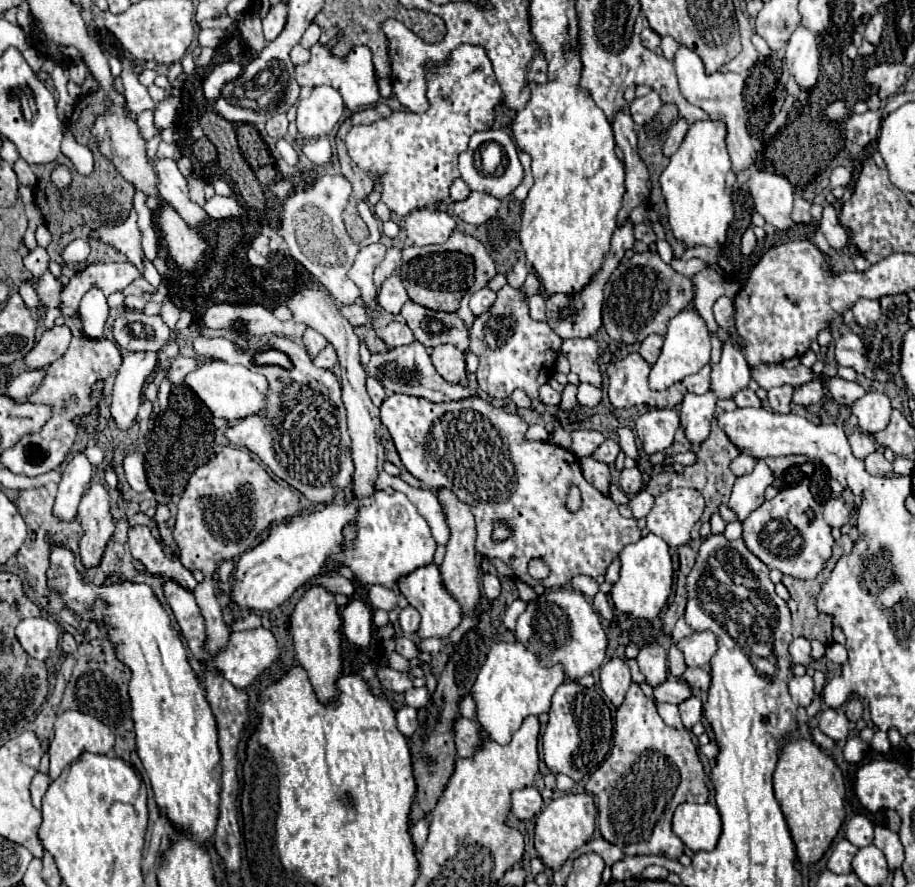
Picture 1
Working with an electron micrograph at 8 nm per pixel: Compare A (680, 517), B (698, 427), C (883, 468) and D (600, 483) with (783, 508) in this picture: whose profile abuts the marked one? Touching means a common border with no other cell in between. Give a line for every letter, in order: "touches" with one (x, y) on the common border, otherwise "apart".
A: apart
B: apart
C: apart
D: apart

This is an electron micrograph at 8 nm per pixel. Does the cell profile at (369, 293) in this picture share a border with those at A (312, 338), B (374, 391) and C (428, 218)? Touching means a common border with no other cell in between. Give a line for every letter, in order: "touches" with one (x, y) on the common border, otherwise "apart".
A: apart
B: apart
C: apart

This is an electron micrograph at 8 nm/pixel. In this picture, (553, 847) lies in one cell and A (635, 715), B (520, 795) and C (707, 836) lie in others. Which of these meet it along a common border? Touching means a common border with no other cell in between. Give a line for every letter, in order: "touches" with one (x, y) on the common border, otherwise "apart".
A: touches (594, 803)
B: touches (540, 809)
C: apart

